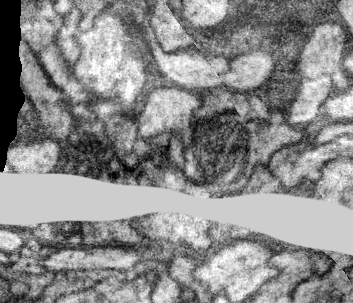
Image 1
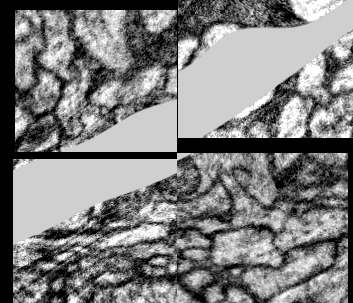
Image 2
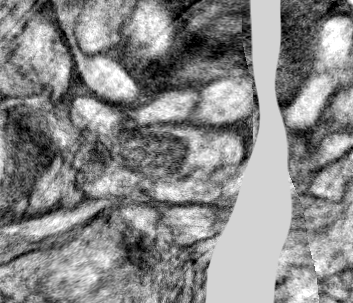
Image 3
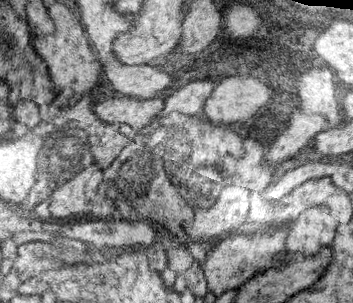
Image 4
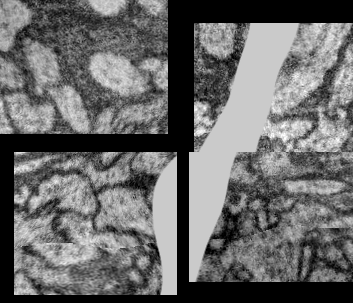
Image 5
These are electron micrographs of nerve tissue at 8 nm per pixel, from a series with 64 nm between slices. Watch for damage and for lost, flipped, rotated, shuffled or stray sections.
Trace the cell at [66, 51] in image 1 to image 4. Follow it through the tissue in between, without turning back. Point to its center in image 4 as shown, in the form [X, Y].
[37, 14]

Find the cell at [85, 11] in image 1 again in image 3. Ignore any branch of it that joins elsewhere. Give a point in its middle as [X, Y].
[22, 6]

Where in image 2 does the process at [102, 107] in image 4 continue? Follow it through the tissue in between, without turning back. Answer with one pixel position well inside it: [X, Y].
[143, 82]

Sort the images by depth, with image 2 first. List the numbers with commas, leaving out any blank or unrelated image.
2, 5, 4, 3, 1

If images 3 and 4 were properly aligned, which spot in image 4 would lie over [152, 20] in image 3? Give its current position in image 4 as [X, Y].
[198, 24]

